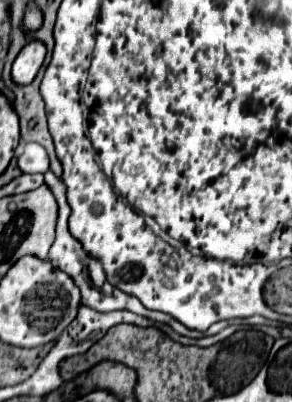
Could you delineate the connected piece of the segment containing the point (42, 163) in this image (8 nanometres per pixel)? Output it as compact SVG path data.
M24 144L22 154L18 154L18 168L24 174L44 174L48 172L48 154L40 144Z

